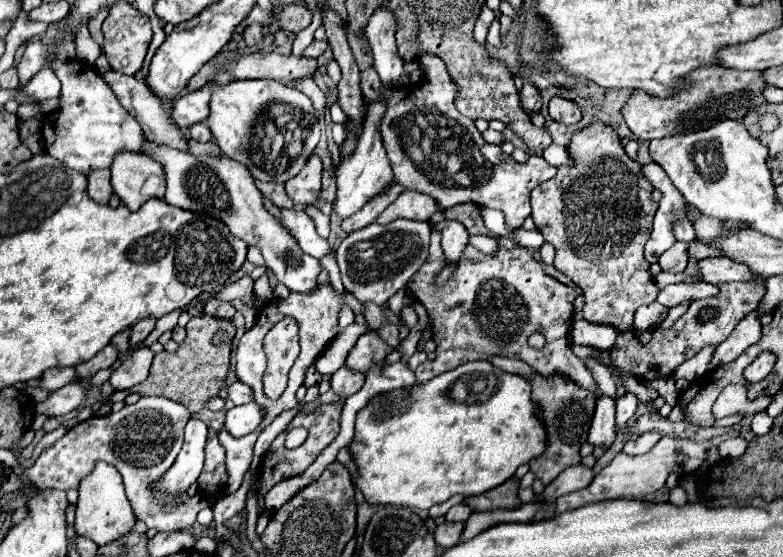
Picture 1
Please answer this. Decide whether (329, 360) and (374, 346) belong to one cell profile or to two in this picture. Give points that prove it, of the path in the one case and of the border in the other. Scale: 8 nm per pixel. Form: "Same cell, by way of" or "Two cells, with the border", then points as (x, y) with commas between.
Two cells, with the border (345, 364), (348, 355), (352, 352), (352, 349), (354, 348), (354, 345), (356, 345), (358, 339), (364, 333), (367, 333), (368, 329)

